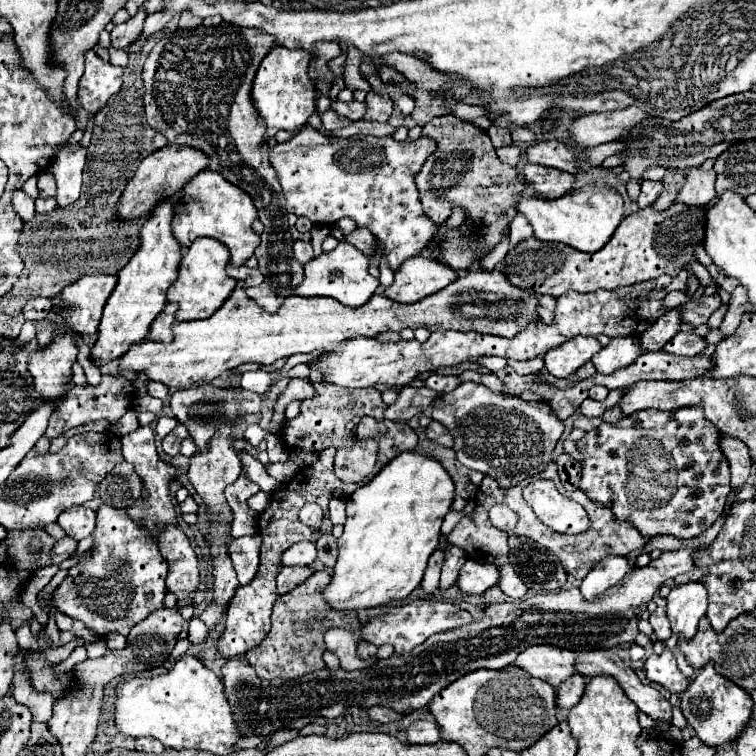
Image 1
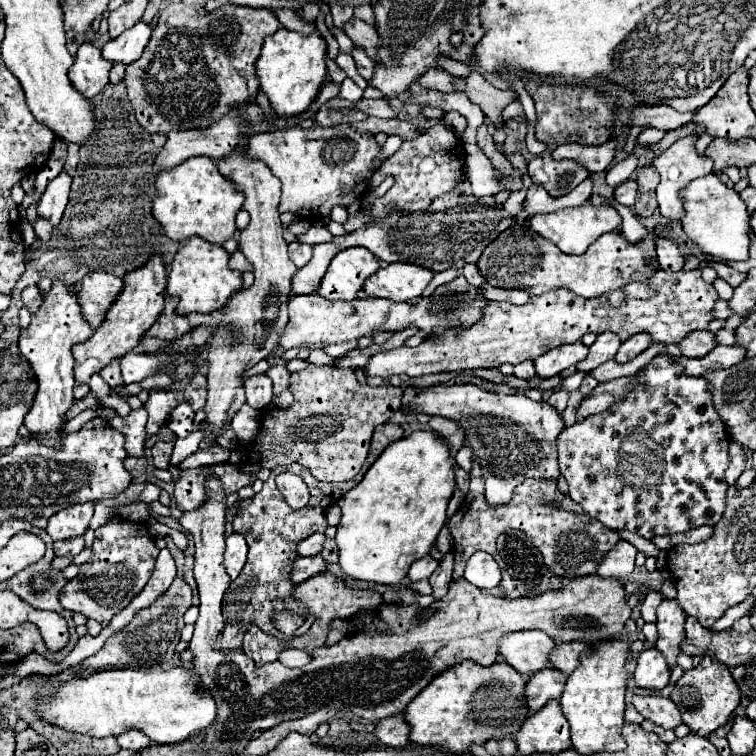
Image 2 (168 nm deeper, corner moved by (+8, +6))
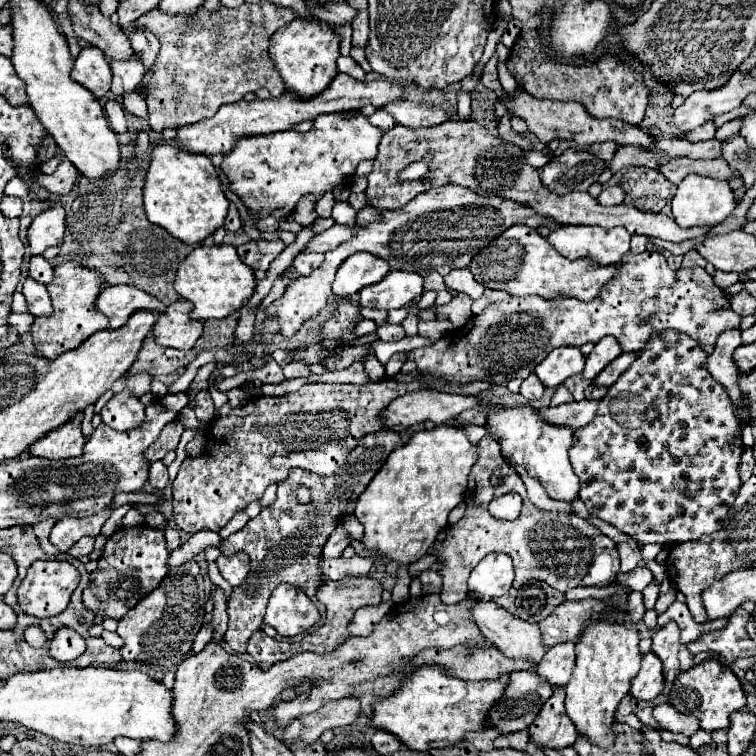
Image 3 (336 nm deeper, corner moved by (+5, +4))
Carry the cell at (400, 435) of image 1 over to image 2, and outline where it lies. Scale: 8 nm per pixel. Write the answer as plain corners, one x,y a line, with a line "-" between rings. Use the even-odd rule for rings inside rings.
392,422
380,424
374,430
374,438
372,438
372,444
370,444
370,454
368,454
368,458
366,458
366,462
362,466
362,472
354,478
354,482
352,480
350,482
342,482
342,484
320,482
320,480
316,480
312,476
312,472
306,466
302,466
298,462
294,462
290,466
278,466
278,468
272,470
270,478
264,482
264,488
258,494
254,494
252,504
244,506
240,510
238,518
234,518
234,530
238,530
238,534
242,534
246,538
250,552
248,552
248,560
246,560
246,566
242,568
240,576
234,582
230,582
230,586
228,586
226,594
224,594
224,604
222,604
224,630
220,634
220,644
222,644
224,650
238,650
238,648
242,648
242,638
244,638
244,634
248,630
248,624
256,624
266,634
272,634
272,636
284,641
288,641
295,636
299,637
310,628
314,621
314,617
311,615
307,615
306,620
293,636
287,636
282,632
278,632
274,628
274,620
272,620
274,611
306,609
304,605
296,601
295,604
293,601
289,602
290,594
294,590
294,584
290,584
288,572
290,572
290,564
298,558
298,556
294,556
294,548
306,536
310,536
314,532
324,532
326,530
326,526
328,526
326,524
326,516
324,516
326,508
330,504
338,502
342,498
342,494
346,494
350,488
354,488
362,480
366,470
374,464
374,460
382,454
382,450
388,444
392,444
392,442
396,442
400,438
404,438
404,430
398,424
392,424
-
282,472
292,472
292,474
300,476
306,482
306,486
310,490
310,502
308,502
306,508
293,510
286,504
284,496
276,488
276,476
282,474
-
283,603
285,603
286,607
280,609
279,606
283,606

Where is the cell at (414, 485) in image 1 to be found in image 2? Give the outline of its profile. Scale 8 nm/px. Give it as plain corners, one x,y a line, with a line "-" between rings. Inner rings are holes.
412,432
396,440
396,444
390,444
364,474
362,482
338,500
342,520
334,540
338,544
338,564
342,572
352,580
382,582
390,586
400,584
408,576
408,568
414,560
430,556
436,536
446,522
446,506
452,498
454,484
450,452
440,436
432,432

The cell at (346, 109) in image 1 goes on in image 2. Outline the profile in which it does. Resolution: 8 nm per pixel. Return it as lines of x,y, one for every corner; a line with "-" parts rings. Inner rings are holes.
360,98
358,102
354,102
354,108
360,110
362,114
366,114
366,116
378,116
378,118
392,118
394,116
390,104
384,102
384,100

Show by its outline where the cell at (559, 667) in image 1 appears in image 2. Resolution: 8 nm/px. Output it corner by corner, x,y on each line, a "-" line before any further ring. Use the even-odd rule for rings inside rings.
538,630
512,632
510,636
502,638
500,654
514,670
518,670
524,678
530,678
550,666
548,656
554,646
554,640

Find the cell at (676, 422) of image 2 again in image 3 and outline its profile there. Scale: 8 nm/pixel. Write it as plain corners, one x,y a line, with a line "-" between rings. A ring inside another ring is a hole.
661,330
651,336
651,340
639,352
637,360
607,390
607,396
599,402
593,422
589,426
573,432
573,442
575,444
573,444
573,450
569,450
569,458
571,458
575,474
581,478
581,500
585,502
589,514
601,518
603,522
607,522
607,524
615,526
617,530
625,532
627,536
635,538
641,546
651,544
651,542
677,544
677,542
697,540
703,534
713,534
713,532
721,530
721,526
727,518
727,512
743,484
739,478
739,458
743,452
741,424
735,420
733,404
731,404
725,388
717,380
713,380
713,376
707,372
707,352
701,350
701,346
695,340
691,340
687,334
681,334
675,330

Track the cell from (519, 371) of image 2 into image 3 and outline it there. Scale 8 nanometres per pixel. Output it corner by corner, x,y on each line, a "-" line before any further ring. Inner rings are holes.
531,374
527,380
523,380
521,384
521,394
527,398
527,400
539,400
543,396
543,386
537,382
537,376

